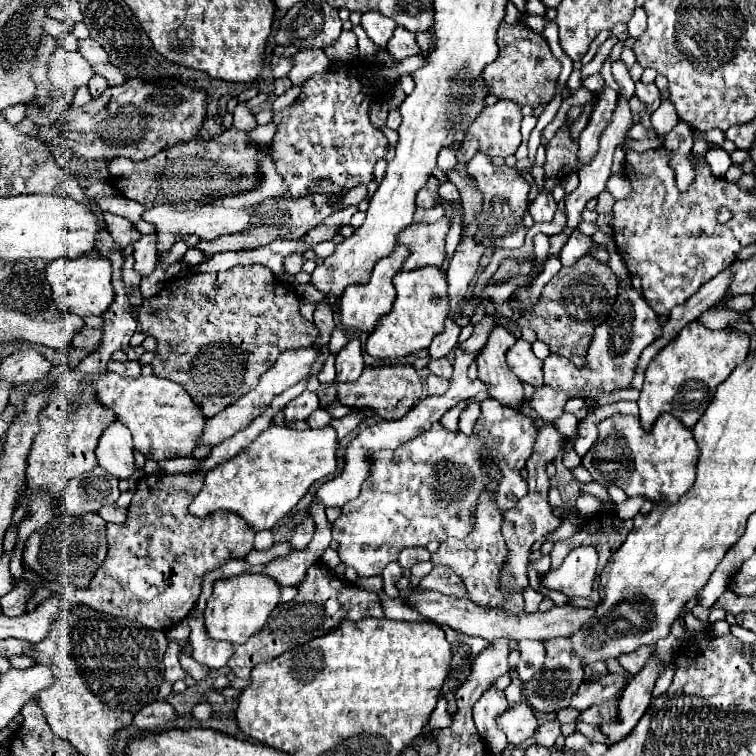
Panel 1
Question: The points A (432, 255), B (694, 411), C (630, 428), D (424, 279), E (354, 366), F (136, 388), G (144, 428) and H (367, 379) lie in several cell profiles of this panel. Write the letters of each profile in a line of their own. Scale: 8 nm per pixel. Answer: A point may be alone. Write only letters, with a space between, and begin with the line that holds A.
A
B
C
D
E
F G
H

